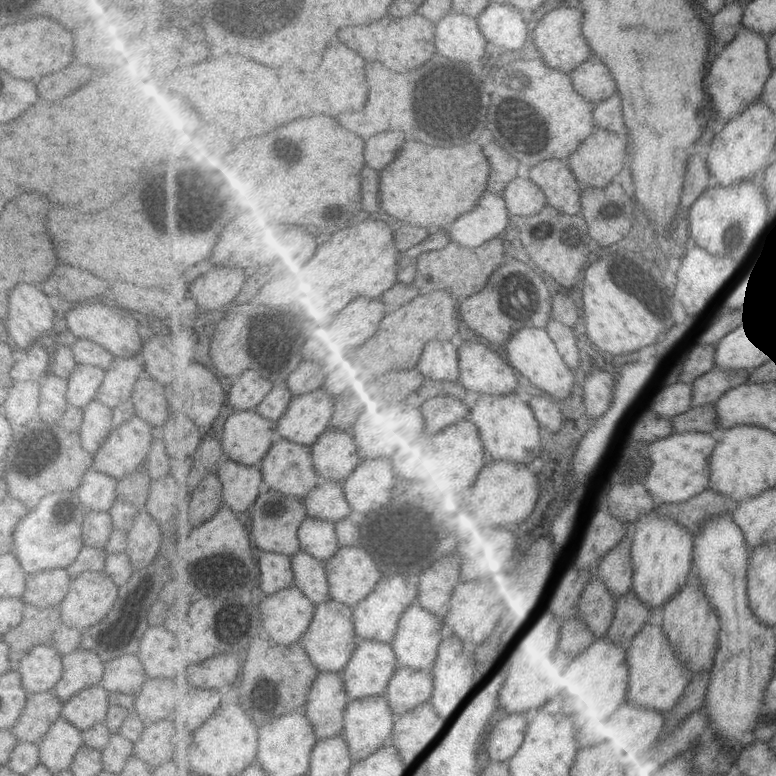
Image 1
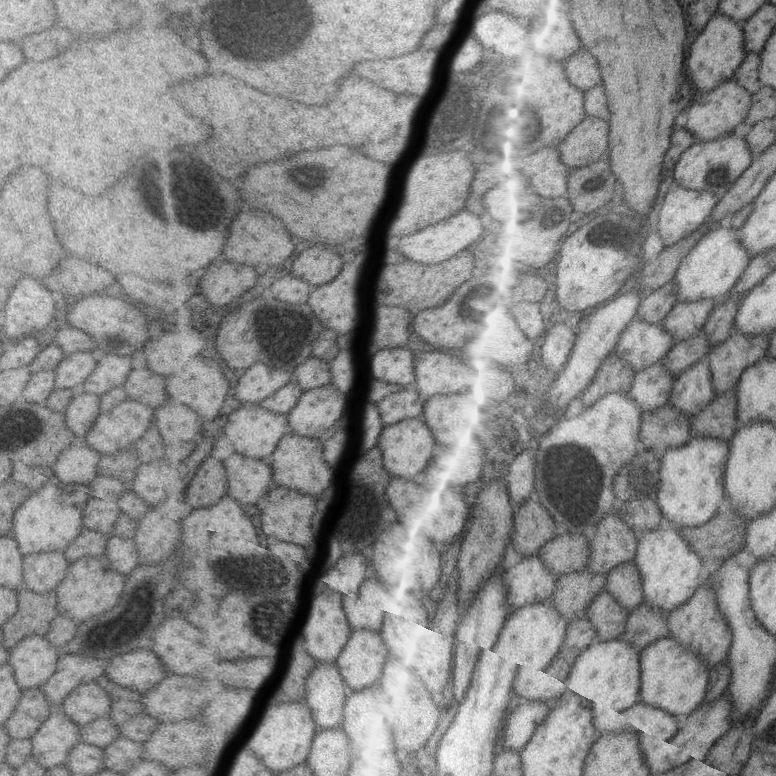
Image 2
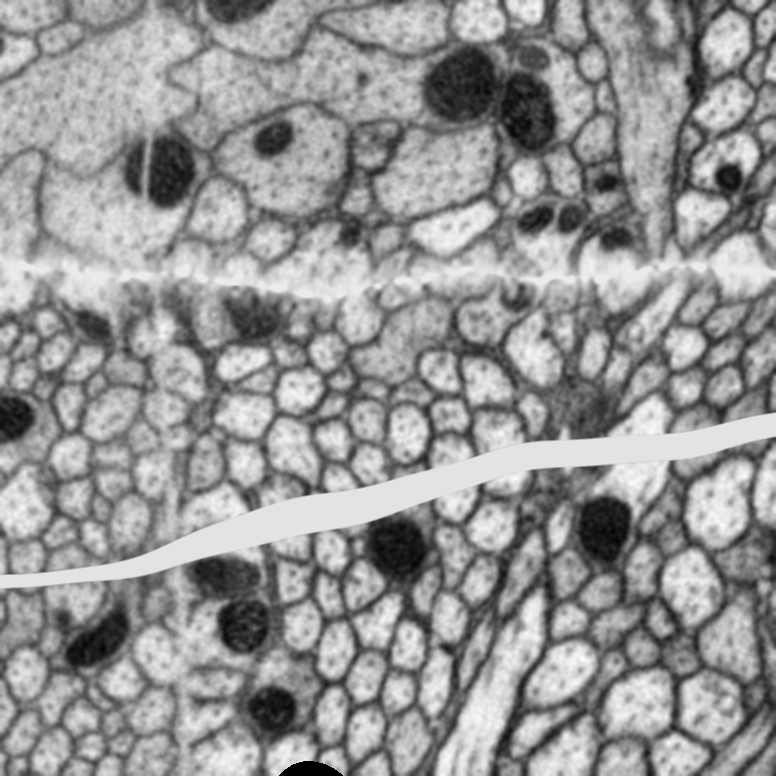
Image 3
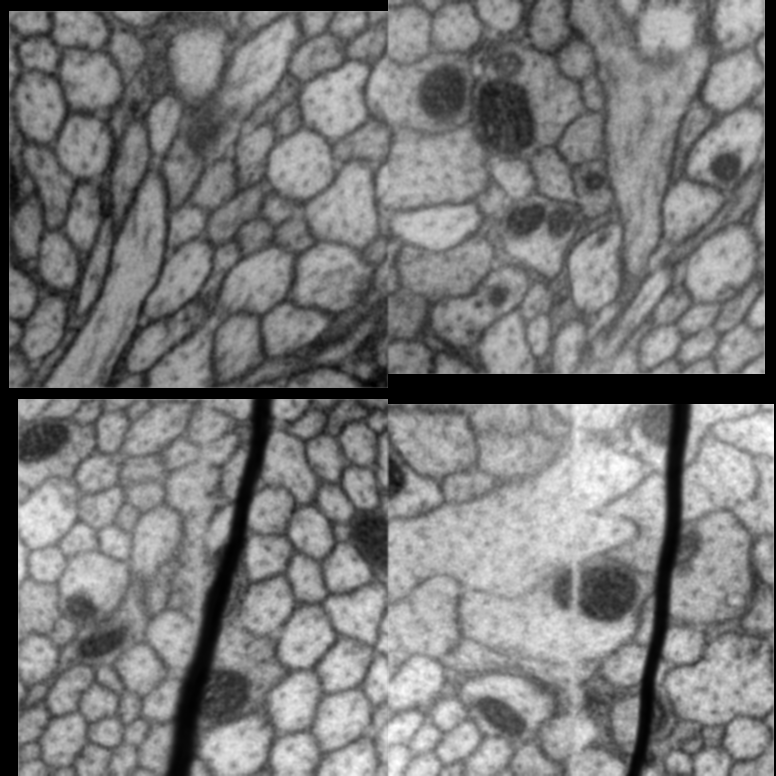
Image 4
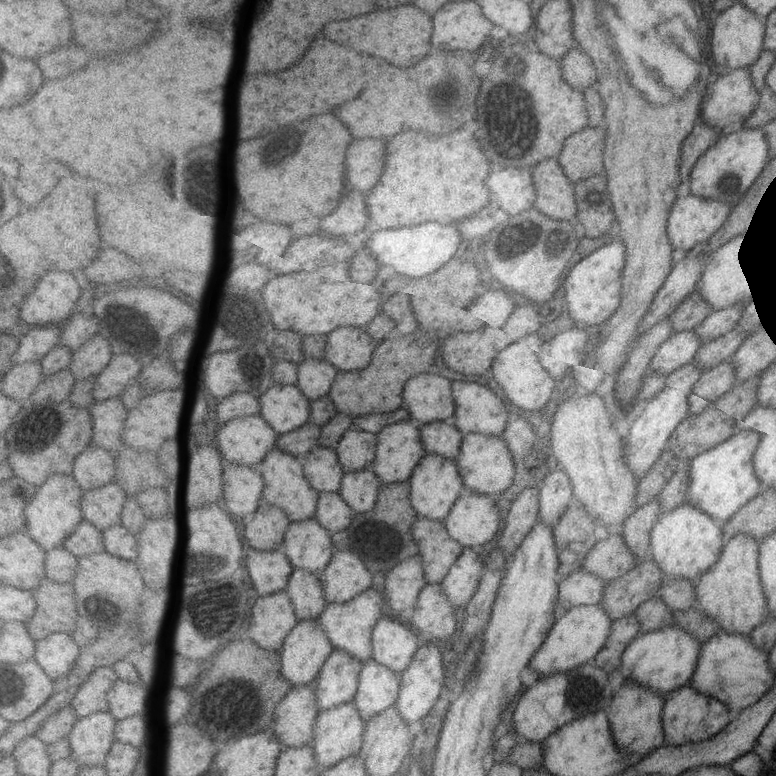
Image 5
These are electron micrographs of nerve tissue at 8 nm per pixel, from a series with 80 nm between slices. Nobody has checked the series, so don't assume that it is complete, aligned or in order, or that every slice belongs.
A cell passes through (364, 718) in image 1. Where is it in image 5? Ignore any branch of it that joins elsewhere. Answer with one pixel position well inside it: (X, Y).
(339, 736)

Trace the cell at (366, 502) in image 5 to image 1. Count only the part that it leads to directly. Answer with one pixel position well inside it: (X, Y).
(372, 485)

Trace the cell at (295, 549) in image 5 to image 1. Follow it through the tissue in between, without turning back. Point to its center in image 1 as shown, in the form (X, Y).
(320, 539)

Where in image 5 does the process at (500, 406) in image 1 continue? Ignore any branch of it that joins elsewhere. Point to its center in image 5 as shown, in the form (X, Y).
(487, 466)

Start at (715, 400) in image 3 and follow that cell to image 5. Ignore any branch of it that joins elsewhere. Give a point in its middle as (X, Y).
(718, 382)

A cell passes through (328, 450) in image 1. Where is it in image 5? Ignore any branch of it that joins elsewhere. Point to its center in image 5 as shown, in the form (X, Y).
(324, 469)

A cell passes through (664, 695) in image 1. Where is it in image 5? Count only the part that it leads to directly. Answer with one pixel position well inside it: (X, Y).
(732, 668)

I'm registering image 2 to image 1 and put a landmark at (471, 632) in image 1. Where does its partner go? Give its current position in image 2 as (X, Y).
(421, 576)

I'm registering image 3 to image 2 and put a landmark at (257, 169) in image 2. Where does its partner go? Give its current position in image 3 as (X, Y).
(225, 135)

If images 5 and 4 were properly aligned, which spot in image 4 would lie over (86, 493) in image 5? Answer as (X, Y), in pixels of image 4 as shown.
(86, 493)

